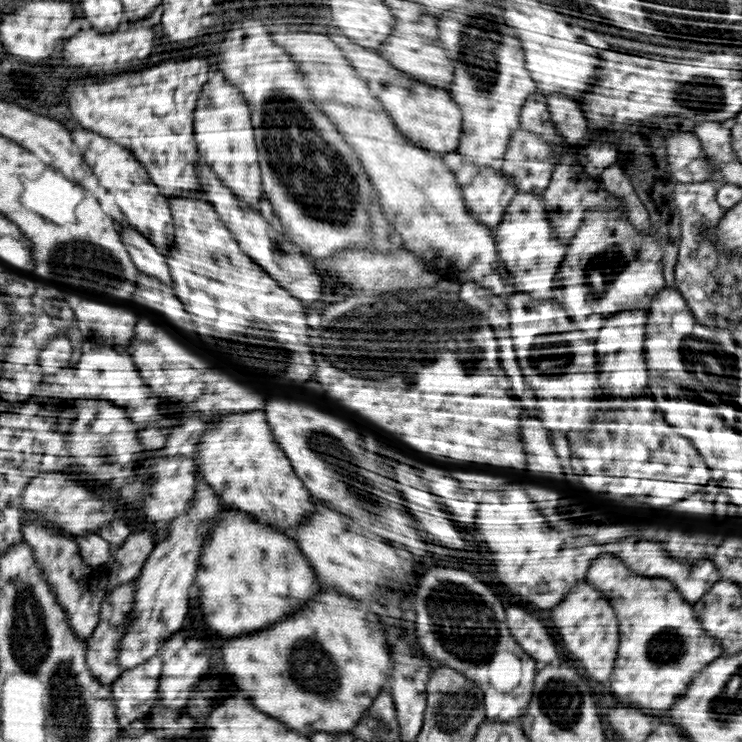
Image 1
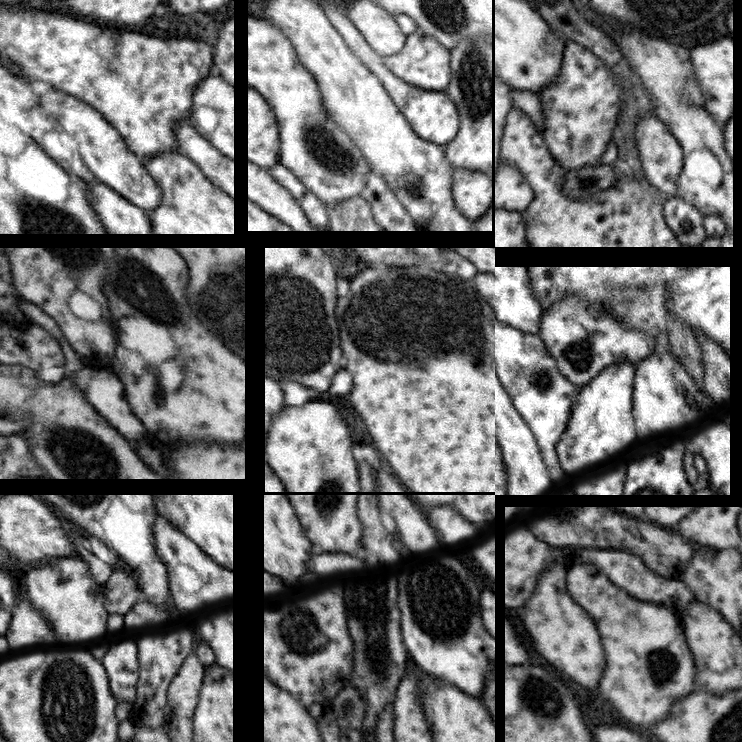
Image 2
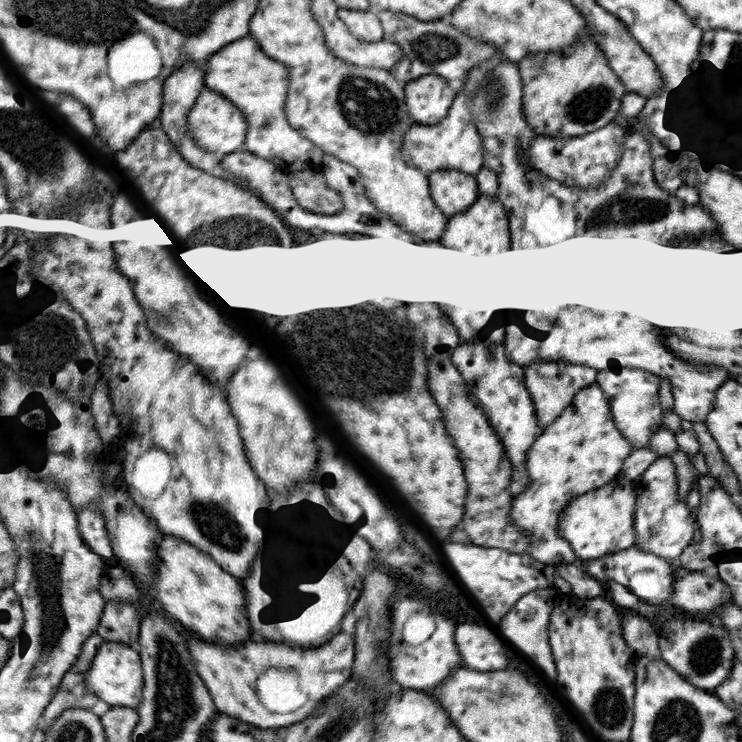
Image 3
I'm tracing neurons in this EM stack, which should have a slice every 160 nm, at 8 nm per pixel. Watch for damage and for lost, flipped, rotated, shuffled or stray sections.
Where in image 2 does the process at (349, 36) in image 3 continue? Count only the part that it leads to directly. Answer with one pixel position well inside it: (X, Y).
(422, 62)

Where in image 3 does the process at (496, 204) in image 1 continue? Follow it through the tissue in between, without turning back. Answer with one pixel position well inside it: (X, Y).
(450, 191)

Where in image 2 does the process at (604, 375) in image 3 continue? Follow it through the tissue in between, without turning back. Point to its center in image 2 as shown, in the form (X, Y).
(665, 399)

